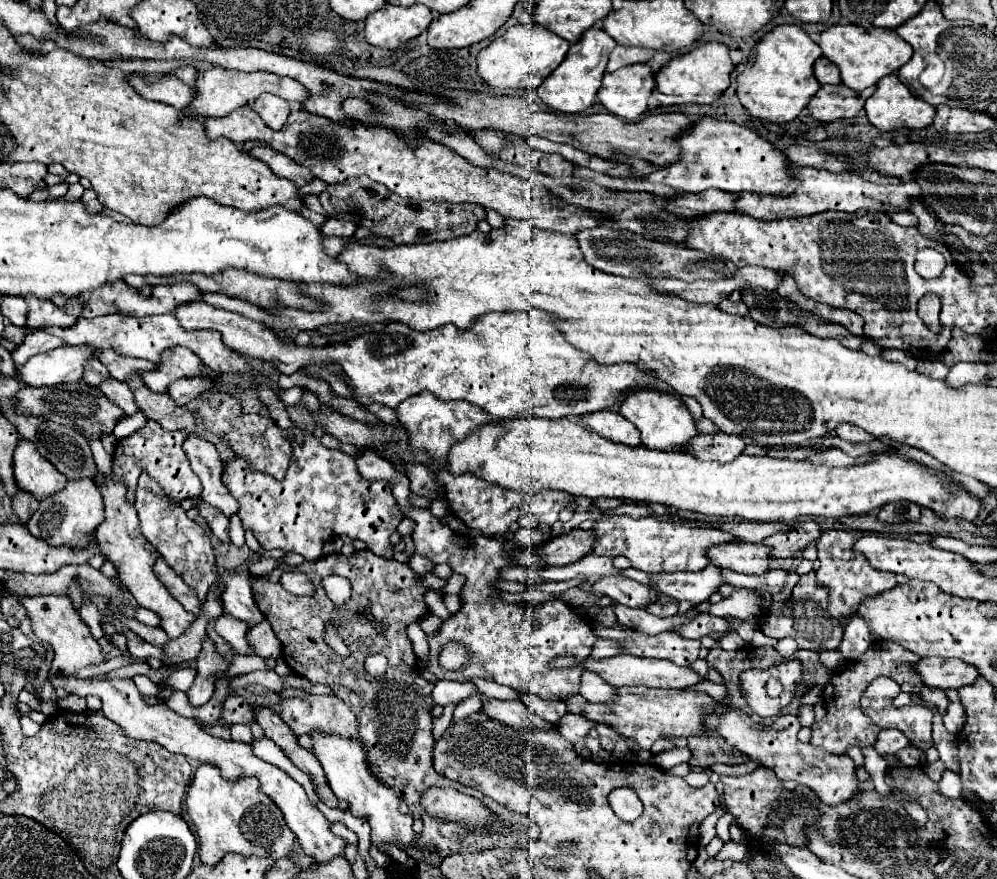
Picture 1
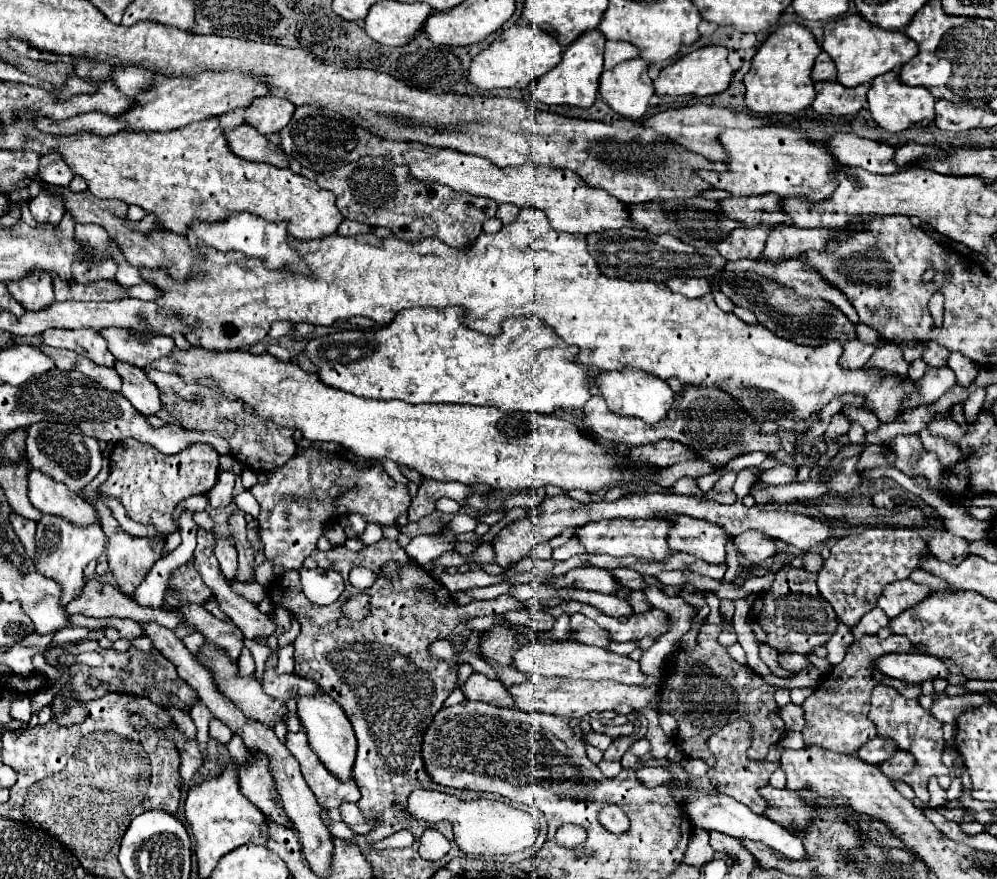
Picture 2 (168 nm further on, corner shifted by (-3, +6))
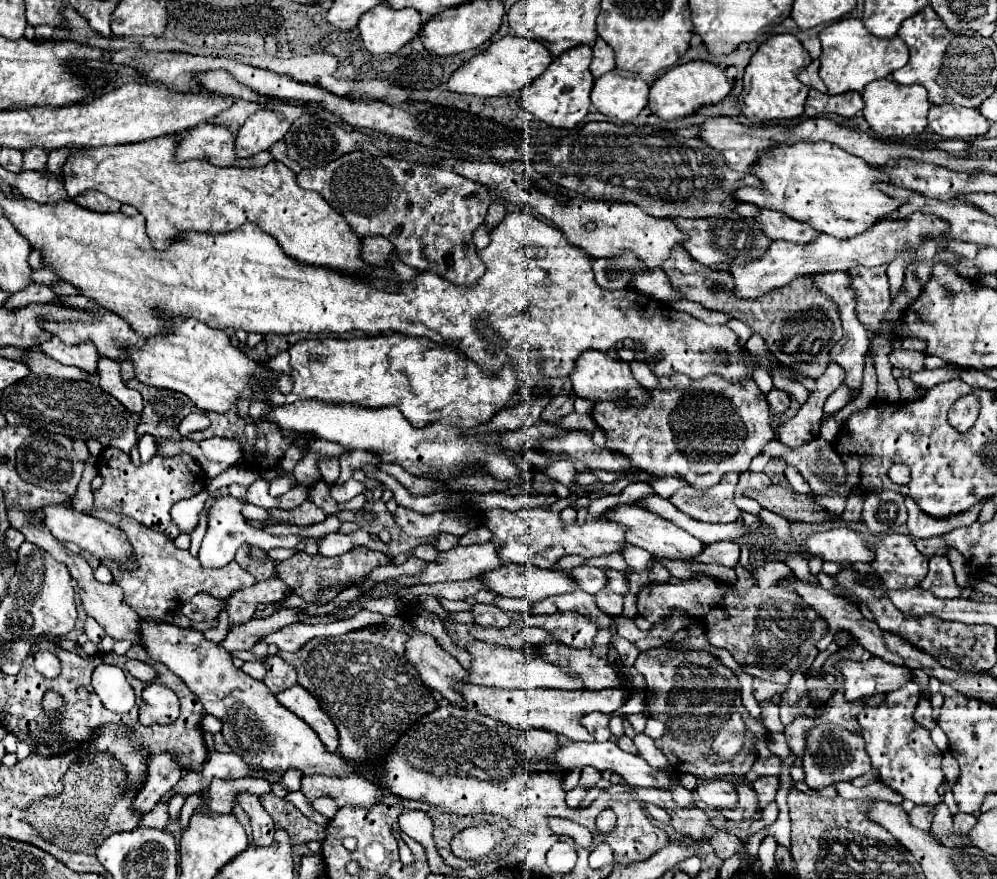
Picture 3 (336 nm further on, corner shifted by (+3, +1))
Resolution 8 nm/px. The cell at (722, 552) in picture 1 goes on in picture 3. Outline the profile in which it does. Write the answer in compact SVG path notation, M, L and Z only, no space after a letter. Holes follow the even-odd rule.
M618 505L618 507L608 511L608 519L628 527L628 543L646 549L650 555L664 557L664 559L692 561L694 557L698 557L704 551L704 543L700 539L696 539L694 535L686 533L684 529L676 527L668 519L664 519L664 517L660 517L660 515L656 515L648 509L642 509L642 507L636 507L636 505Z

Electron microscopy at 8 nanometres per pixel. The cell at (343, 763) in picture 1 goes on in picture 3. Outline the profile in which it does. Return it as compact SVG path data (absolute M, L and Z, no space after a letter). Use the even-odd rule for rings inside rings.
M296 685L296 687L290 687L290 689L282 691L276 699L286 709L290 709L300 719L304 719L304 723L308 723L316 731L316 735L320 737L320 741L324 743L328 753L338 753L338 747L340 747L338 729L332 723L332 719L322 711L320 703L316 701L316 697L310 691Z

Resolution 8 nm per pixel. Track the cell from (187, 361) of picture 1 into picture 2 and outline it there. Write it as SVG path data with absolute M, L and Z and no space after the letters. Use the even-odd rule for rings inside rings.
M110 326L106 330L98 330L102 338L108 342L108 350L114 354L116 360L124 360L138 368L146 366L148 362L168 356L176 346L170 336L162 338L138 338L138 334L130 334L130 330L122 330L118 326Z

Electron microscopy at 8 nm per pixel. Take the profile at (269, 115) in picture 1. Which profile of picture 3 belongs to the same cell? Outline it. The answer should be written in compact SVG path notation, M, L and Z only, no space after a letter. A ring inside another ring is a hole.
M260 107L246 119L236 135L236 155L252 157L260 151L268 151L272 143L284 139L290 121L276 109Z

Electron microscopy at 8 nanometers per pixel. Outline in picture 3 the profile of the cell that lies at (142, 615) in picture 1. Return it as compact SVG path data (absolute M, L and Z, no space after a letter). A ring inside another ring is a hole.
M204 489L204 491L200 491L198 495L194 495L194 497L190 497L190 499L178 501L178 503L170 509L172 523L174 523L180 531L184 531L184 533L194 531L194 527L198 525L198 517L200 517L200 513L202 513L202 509L204 509L206 499L208 499L208 493L206 493L206 489Z

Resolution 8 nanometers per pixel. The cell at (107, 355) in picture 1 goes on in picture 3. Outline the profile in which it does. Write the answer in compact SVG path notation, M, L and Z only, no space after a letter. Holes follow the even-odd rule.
M52 337L50 341L40 345L40 351L50 355L52 359L64 363L64 365L76 365L88 373L96 373L96 363L98 363L98 351L88 345L66 345L58 337Z

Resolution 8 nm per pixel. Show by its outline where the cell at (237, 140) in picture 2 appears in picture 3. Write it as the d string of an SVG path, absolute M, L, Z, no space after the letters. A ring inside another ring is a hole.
M202 123L200 127L180 133L176 155L176 161L208 157L208 161L218 167L232 167L238 159L234 151L234 135L226 127L212 123Z

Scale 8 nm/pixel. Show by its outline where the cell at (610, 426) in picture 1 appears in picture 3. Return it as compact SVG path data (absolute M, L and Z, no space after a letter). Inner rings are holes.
M672 375L672 379L660 379L660 385L652 389L652 403L648 407L622 409L612 407L610 403L596 403L590 415L606 435L606 447L628 455L636 469L656 473L658 477L684 477L694 489L710 489L730 471L748 471L750 461L762 453L768 441L774 439L774 431L768 427L770 409L758 385L754 381L746 385L732 385L716 375L702 381Z

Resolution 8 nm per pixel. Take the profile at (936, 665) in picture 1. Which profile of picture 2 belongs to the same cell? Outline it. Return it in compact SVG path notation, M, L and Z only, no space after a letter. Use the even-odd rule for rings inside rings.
M918 652L884 654L874 660L874 670L878 670L888 678L904 680L908 684L922 684L926 680L948 676L944 660L928 654L918 654Z

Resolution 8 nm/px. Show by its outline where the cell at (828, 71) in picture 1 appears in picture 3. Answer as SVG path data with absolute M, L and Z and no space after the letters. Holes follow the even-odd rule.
M814 59L814 61L812 61L812 63L798 75L798 79L800 79L806 87L814 87L814 89L818 89L818 91L824 93L824 91L826 91L826 85L822 83L818 71L820 71L820 61Z

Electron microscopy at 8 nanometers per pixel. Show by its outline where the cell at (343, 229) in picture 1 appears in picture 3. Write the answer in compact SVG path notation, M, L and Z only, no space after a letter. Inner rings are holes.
M380 235L362 237L360 239L360 259L366 263L388 263L388 253L392 251L392 243Z

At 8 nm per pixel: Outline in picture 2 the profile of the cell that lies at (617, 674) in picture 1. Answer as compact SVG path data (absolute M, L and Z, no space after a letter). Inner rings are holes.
M528 642L514 652L512 668L530 676L566 676L572 680L614 680L622 684L642 684L646 680L646 674L640 670L638 662L630 660L628 656L618 656L604 648L584 646L578 642Z

